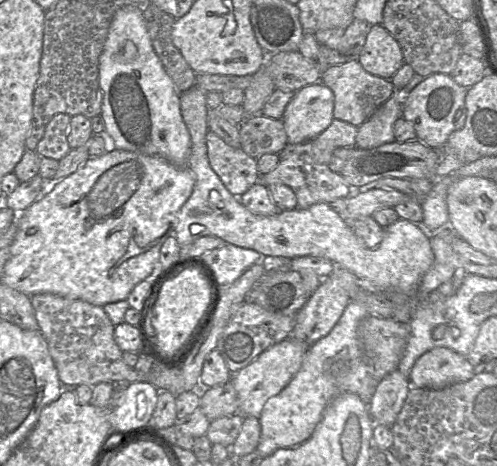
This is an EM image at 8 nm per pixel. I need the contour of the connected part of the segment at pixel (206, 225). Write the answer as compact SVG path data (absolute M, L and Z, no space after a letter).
M195 86L180 94L182 118L191 137L188 167L195 176L193 192L174 221L174 237L180 248L201 237L215 236L229 244L255 250L266 257L284 257L289 260L303 256L327 258L337 268L351 272L372 293L398 292L412 296L418 292L421 279L434 262L430 236L418 224L399 218L384 229L381 243L375 249L369 249L356 236L353 228L327 203L264 216L250 212L239 198L233 196L209 163L206 144L209 131L207 93Z

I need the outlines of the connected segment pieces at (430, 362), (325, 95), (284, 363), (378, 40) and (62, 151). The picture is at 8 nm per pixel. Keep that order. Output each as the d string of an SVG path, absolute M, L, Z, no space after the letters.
M438 347L422 354L414 363L409 382L412 387L440 390L470 380L476 374L465 356L451 349Z
M323 83L297 91L281 119L288 144L303 143L320 135L334 119L333 110L334 94Z
M288 337L263 351L252 363L233 374L231 381L239 400L238 413L259 418L265 403L278 395L299 371L310 346L294 337Z
M382 24L371 26L357 60L368 73L384 79L391 79L405 63L398 41Z
M65 113L54 115L46 126L43 138L38 142L35 151L40 157L61 160L71 150L67 140L71 116Z

